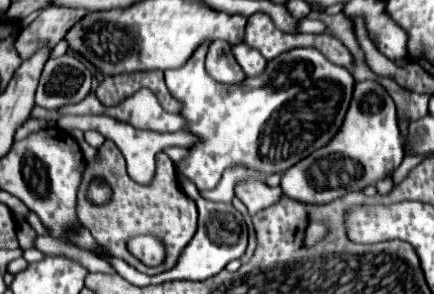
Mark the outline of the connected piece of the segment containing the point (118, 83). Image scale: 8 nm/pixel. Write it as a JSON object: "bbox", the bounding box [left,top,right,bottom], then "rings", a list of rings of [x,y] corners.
{"bbox":[96,72,180,110],"rings":[[[132,72],[132,74],[118,74],[118,76],[104,76],[104,80],[96,88],[96,96],[102,104],[114,106],[120,100],[136,94],[140,88],[150,88],[162,104],[172,104],[172,110],[180,110],[180,102],[170,96],[164,84],[164,72]]]}

